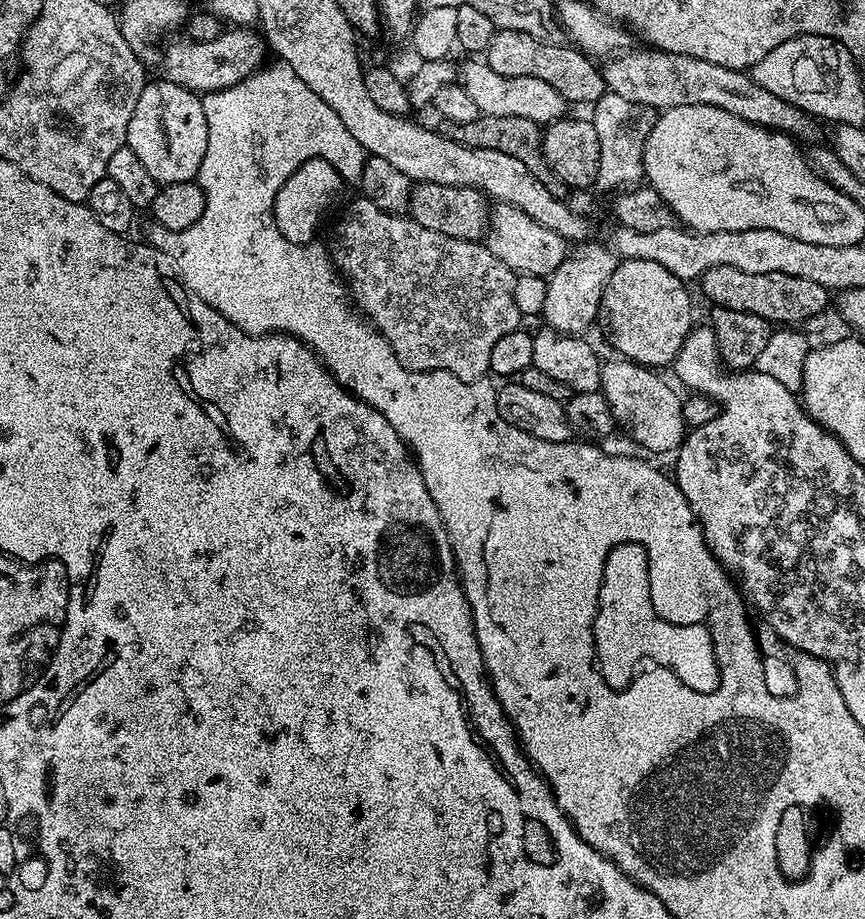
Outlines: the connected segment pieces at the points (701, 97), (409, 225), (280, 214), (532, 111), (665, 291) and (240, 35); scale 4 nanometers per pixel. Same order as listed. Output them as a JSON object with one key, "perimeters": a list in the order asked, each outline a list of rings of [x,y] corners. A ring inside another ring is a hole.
{"perimeters":[[[[640,46],[635,51],[638,58],[634,58],[634,64],[622,64],[628,70],[603,72],[605,89],[626,98],[626,102],[638,102],[657,110],[674,106],[718,106],[722,110],[730,110],[730,114],[738,114],[751,124],[761,124],[764,128],[786,132],[800,142],[816,140],[820,136],[822,124],[817,117],[778,98],[778,94],[770,94],[770,90],[762,90],[762,86],[758,86],[758,82],[754,82],[747,71],[714,66],[714,62],[706,62],[702,58],[686,54],[662,53],[651,46]]],[[[357,198],[341,214],[340,221],[337,222],[336,229],[332,232],[330,255],[350,293],[353,305],[359,309],[368,323],[376,327],[377,332],[384,335],[386,342],[390,342],[398,362],[402,362],[402,366],[409,372],[449,372],[458,380],[481,379],[485,375],[483,372],[489,371],[490,350],[494,350],[498,338],[502,338],[502,334],[510,334],[521,327],[522,313],[516,301],[517,277],[512,269],[506,266],[506,262],[499,260],[483,243],[475,240],[446,238],[446,234],[434,234],[434,230],[426,230],[426,226],[418,226],[418,222],[407,215],[378,210],[378,206],[374,206],[374,202],[369,200]]],[[[308,160],[278,190],[278,198],[272,203],[272,222],[278,226],[282,238],[295,244],[311,244],[317,239],[316,231],[324,220],[324,215],[336,204],[340,191],[346,188],[346,182],[325,160]]],[[[468,58],[458,72],[459,83],[470,94],[470,102],[474,102],[477,113],[481,116],[502,116],[504,118],[530,118],[530,122],[547,126],[553,120],[565,115],[566,101],[550,82],[542,82],[542,78],[510,78],[490,70],[483,59]]],[[[646,258],[633,260],[621,259],[616,265],[614,274],[610,274],[610,282],[602,294],[599,323],[604,323],[604,332],[608,340],[617,348],[619,355],[635,364],[646,368],[660,370],[671,365],[676,359],[678,350],[682,350],[682,342],[686,342],[686,334],[694,327],[692,320],[692,296],[687,292],[685,281],[678,279],[666,266],[658,266],[658,262],[650,262]]],[[[236,26],[231,30],[221,31],[218,38],[214,38],[205,44],[187,43],[172,44],[165,50],[162,76],[163,79],[180,84],[183,88],[188,88],[197,94],[222,90],[226,86],[234,86],[261,67],[266,60],[264,57],[266,44],[261,33],[256,30],[249,30],[244,26]]]]}

